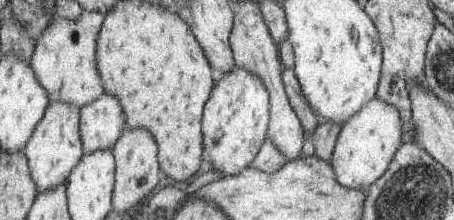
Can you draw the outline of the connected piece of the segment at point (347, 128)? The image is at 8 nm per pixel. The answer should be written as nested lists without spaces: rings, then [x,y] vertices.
[[[374,97],[364,109],[355,113],[341,129],[331,163],[341,184],[353,190],[368,192],[391,166],[391,161],[404,144],[405,124],[399,107]]]

